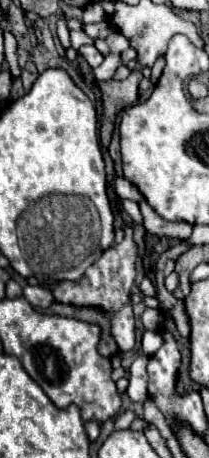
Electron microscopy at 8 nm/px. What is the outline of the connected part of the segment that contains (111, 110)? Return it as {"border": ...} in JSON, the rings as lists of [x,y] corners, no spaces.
{"border":[[[135,69],[123,81],[99,81],[99,89],[103,93],[103,119],[101,119],[101,143],[107,147],[111,141],[111,133],[115,129],[117,115],[137,103],[139,97],[139,81],[143,79],[141,71]]]}

